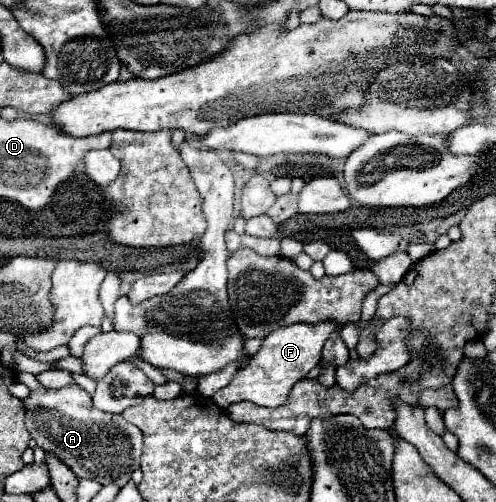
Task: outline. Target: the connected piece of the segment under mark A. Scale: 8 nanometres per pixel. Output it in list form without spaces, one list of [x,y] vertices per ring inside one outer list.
[[[67,384],[63,388],[43,388],[31,390],[29,396],[23,400],[25,414],[25,426],[31,434],[31,438],[37,442],[39,448],[45,452],[51,452],[55,458],[59,458],[63,464],[67,464],[77,478],[91,478],[99,484],[117,484],[125,486],[131,480],[131,474],[139,468],[139,456],[143,446],[143,434],[137,426],[129,424],[121,414],[107,414],[93,406],[91,396],[77,384]]]

